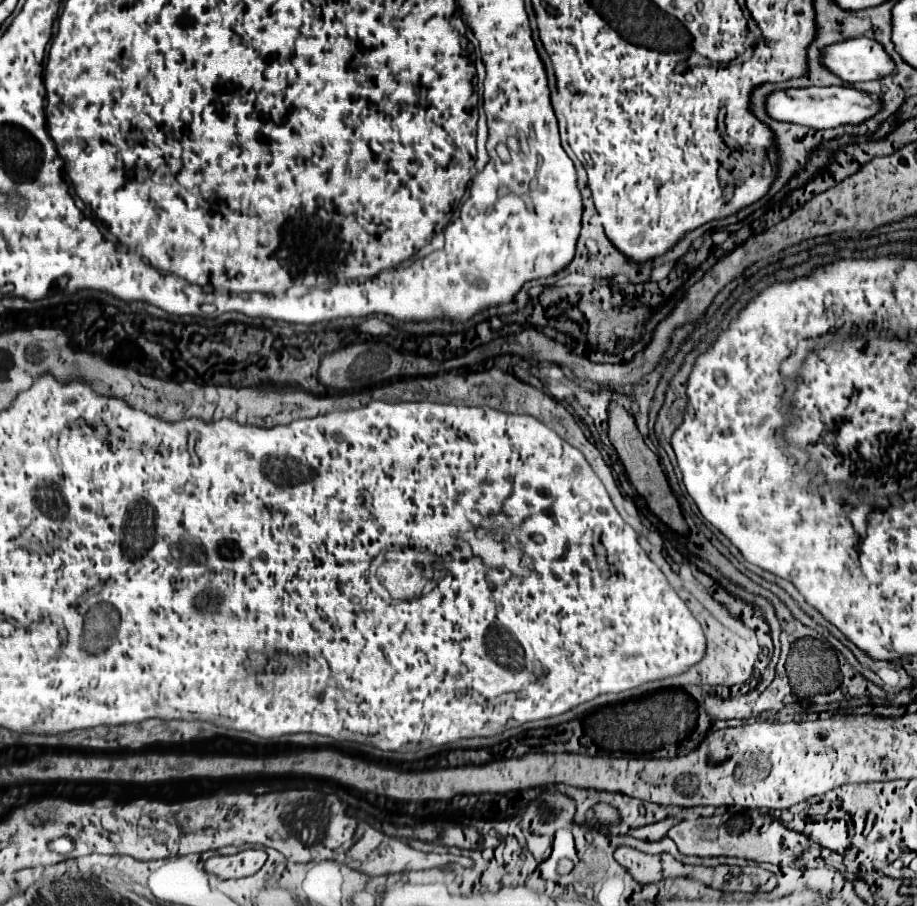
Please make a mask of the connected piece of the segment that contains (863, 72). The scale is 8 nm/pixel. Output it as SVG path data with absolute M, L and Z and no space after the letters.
M858 37L824 49L824 65L846 83L888 77L896 65L884 47L870 37Z

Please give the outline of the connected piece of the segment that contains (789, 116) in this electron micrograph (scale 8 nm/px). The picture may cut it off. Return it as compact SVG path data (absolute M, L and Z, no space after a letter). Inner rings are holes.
M808 87L776 91L766 99L768 115L778 121L790 121L812 129L832 129L844 125L862 125L882 109L880 95L870 95L854 87Z

